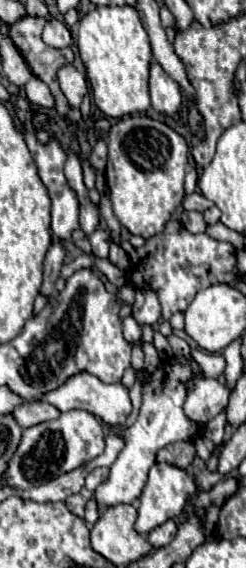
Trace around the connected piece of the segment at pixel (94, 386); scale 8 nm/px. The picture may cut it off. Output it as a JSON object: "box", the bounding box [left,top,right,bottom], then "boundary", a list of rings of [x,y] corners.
{"box":[39,373,131,425],"boundary":[[[89,373],[73,375],[73,379],[67,379],[61,387],[57,387],[57,391],[49,391],[49,395],[41,395],[39,401],[47,401],[53,407],[57,407],[59,411],[85,409],[85,411],[101,417],[109,425],[125,425],[125,421],[127,421],[127,417],[131,413],[129,391],[121,383],[107,385],[107,383],[99,381],[95,375],[89,375]]]}

